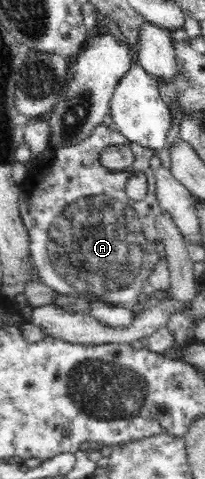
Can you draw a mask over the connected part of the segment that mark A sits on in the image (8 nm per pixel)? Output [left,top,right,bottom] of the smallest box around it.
[19,121,162,310]

